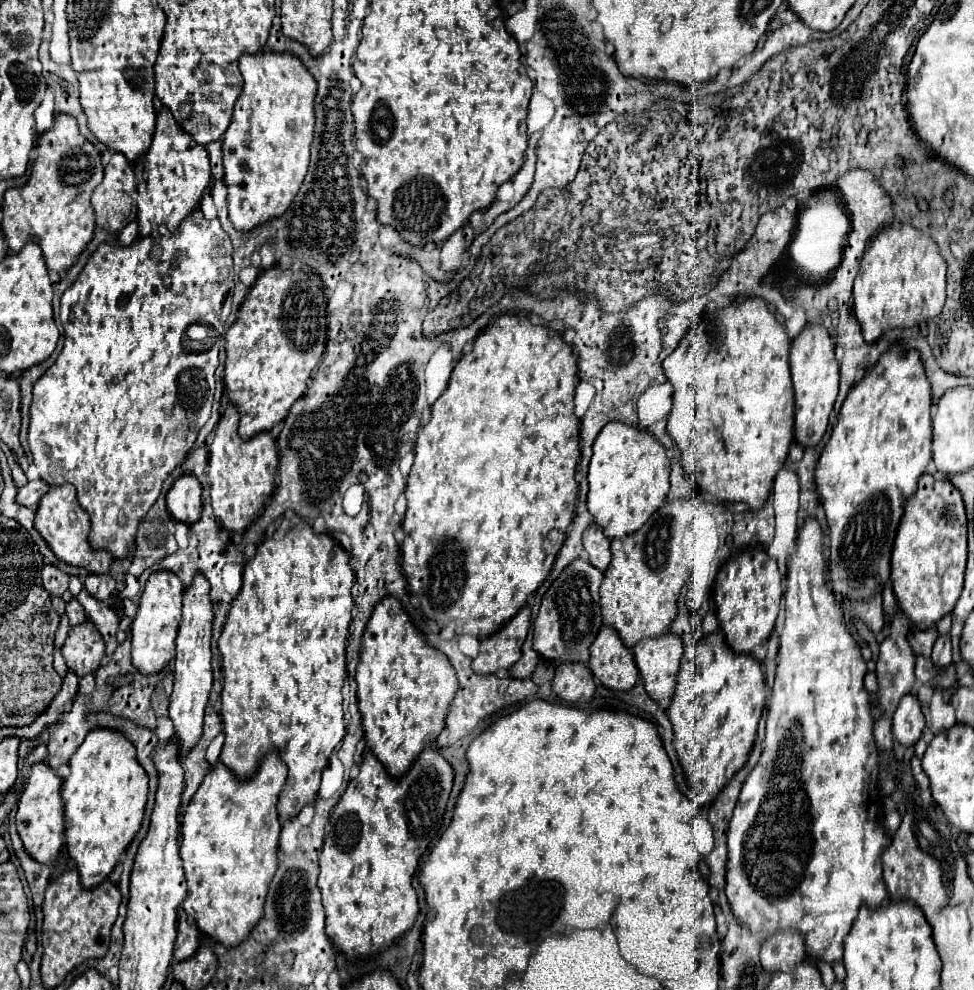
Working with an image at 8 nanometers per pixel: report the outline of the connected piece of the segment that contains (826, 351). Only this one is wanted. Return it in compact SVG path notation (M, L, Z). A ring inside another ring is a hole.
M805 326L791 342L789 368L795 390L795 440L805 448L815 446L827 430L839 390L839 364L833 336L823 326Z

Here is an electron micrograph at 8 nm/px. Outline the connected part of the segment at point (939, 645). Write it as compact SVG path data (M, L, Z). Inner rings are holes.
M941 634L935 640L931 658L937 666L949 666L951 664L951 634Z

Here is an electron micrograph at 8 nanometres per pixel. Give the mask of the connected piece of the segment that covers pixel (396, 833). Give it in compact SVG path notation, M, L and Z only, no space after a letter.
M435 744L427 746L413 762L413 766L399 778L391 776L369 750L363 754L363 762L359 768L359 776L351 780L345 794L333 808L325 834L325 844L319 854L319 888L323 894L327 934L347 958L379 952L413 926L419 914L413 874L419 866L419 858L441 828L455 778L453 766L443 756L443 748L437 748Z

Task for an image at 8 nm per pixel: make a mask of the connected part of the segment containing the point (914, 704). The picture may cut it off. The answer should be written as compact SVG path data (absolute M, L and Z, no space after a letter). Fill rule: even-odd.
M917 694L903 696L893 716L895 740L903 746L915 744L921 738L923 728L925 728L925 716L923 716Z

